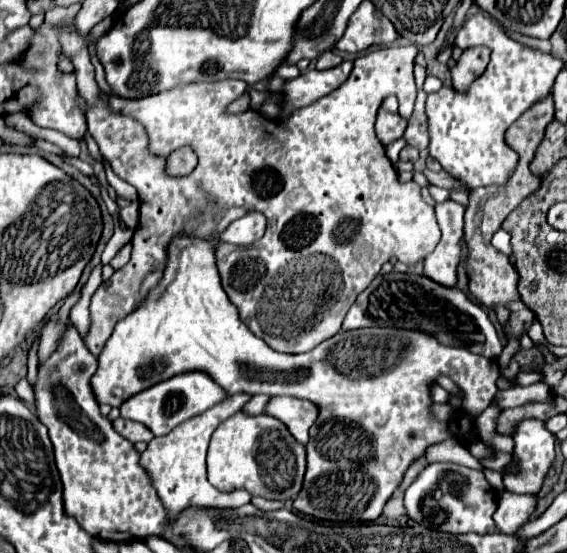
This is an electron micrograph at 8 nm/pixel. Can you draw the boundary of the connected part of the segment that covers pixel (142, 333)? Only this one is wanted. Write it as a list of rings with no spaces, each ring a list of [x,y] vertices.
[[[175,235],[167,245],[167,267],[161,281],[149,291],[145,301],[123,317],[113,335],[107,339],[101,355],[99,369],[91,379],[93,393],[99,403],[119,407],[125,399],[135,393],[153,387],[155,383],[167,381],[175,375],[189,371],[203,371],[225,389],[227,395],[249,393],[249,395],[289,395],[297,399],[309,399],[319,405],[319,419],[309,433],[307,443],[307,473],[303,491],[293,501],[293,509],[321,521],[337,523],[367,523],[381,515],[383,505],[397,489],[403,473],[411,461],[425,455],[429,445],[441,443],[453,437],[447,423],[437,421],[431,413],[431,387],[439,375],[451,377],[463,391],[469,407],[476,407],[479,416],[489,405],[497,391],[495,381],[499,377],[497,361],[483,359],[471,351],[449,347],[439,343],[433,335],[415,329],[355,329],[339,331],[335,337],[323,341],[309,353],[283,355],[271,351],[263,339],[255,337],[245,323],[239,319],[237,309],[229,301],[221,287],[219,271],[215,265],[215,245],[211,239],[197,239],[193,235]]]

